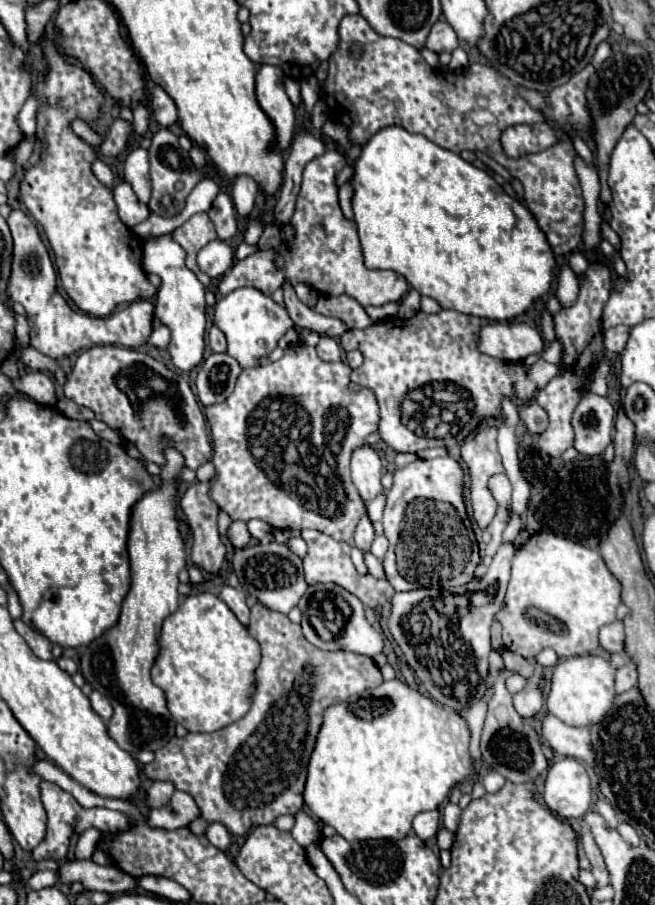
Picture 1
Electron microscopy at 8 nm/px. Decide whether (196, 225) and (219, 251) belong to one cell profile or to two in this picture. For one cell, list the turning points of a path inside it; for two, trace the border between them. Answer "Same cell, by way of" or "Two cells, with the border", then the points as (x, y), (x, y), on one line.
Two cells, with the border (200, 274), (200, 268), (197, 266), (196, 261), (197, 254), (199, 250), (203, 249), (203, 246), (217, 239)

